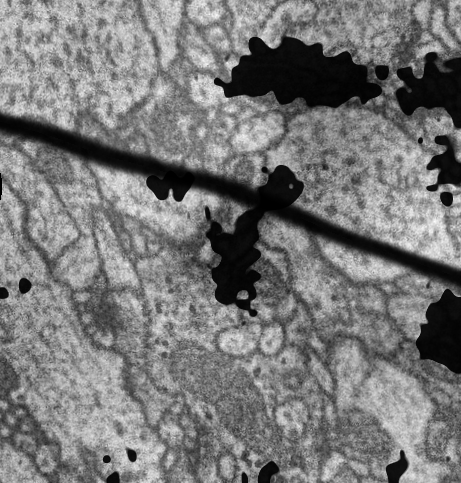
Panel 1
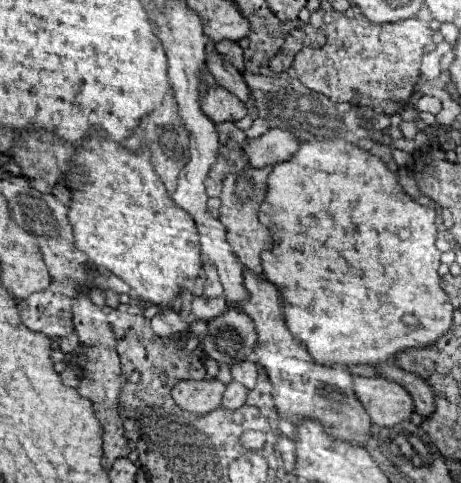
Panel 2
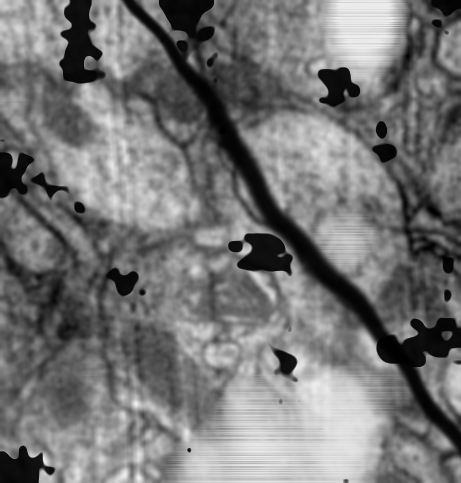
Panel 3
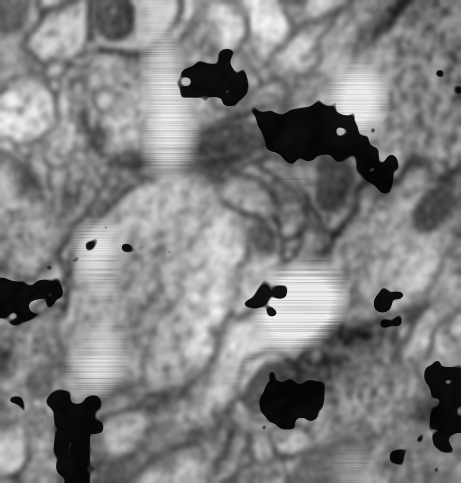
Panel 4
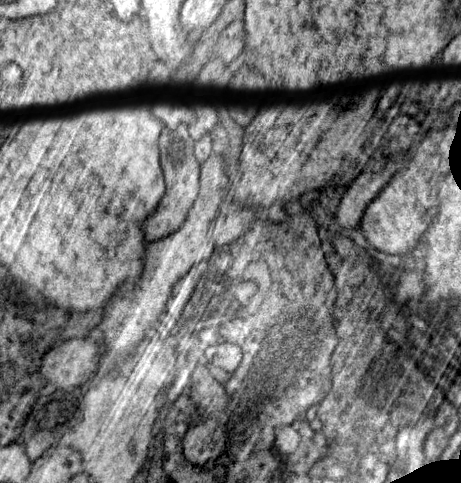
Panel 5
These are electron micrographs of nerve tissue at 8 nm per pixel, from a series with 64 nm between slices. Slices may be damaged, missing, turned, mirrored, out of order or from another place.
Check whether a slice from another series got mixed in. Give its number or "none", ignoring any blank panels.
none

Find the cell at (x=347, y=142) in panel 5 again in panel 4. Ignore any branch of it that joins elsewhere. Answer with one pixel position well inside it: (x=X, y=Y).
(x=386, y=255)

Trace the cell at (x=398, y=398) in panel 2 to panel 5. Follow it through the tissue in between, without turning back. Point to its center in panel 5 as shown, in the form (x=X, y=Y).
(x=71, y=363)

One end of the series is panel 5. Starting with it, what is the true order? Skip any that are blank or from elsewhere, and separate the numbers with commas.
5, 3, 4, 1, 2

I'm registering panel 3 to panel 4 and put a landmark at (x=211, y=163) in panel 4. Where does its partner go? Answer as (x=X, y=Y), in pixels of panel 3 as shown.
(x=265, y=107)

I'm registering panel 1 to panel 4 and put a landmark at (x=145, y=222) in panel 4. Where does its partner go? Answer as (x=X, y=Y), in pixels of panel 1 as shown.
(x=361, y=144)

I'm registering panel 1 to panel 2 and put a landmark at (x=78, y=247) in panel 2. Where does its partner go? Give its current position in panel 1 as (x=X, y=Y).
(x=105, y=195)

